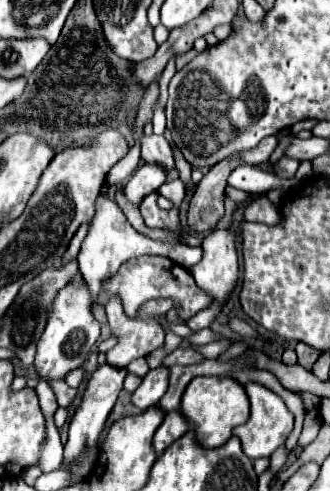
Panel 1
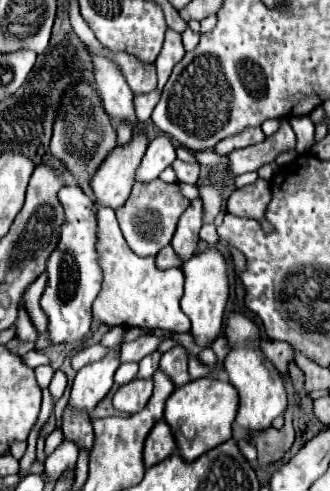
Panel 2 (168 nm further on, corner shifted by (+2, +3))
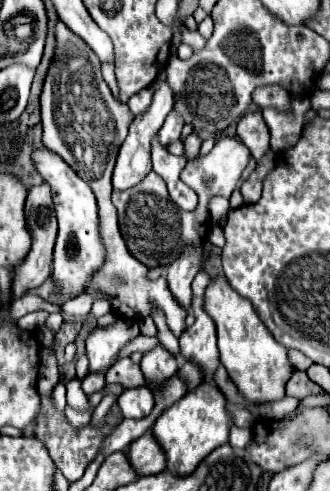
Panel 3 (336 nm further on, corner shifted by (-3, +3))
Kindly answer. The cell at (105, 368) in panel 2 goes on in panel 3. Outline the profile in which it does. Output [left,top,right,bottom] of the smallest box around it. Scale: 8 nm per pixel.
[86,318,140,374]

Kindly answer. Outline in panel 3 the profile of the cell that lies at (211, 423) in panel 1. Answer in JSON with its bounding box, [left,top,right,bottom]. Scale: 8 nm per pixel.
[152,382,232,474]

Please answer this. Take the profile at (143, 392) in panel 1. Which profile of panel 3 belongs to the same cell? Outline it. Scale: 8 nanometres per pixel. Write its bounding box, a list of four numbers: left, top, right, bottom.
[118,386,154,418]

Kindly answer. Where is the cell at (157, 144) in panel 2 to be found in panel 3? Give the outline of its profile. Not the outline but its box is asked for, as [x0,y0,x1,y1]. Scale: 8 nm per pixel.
[158,112,184,146]

